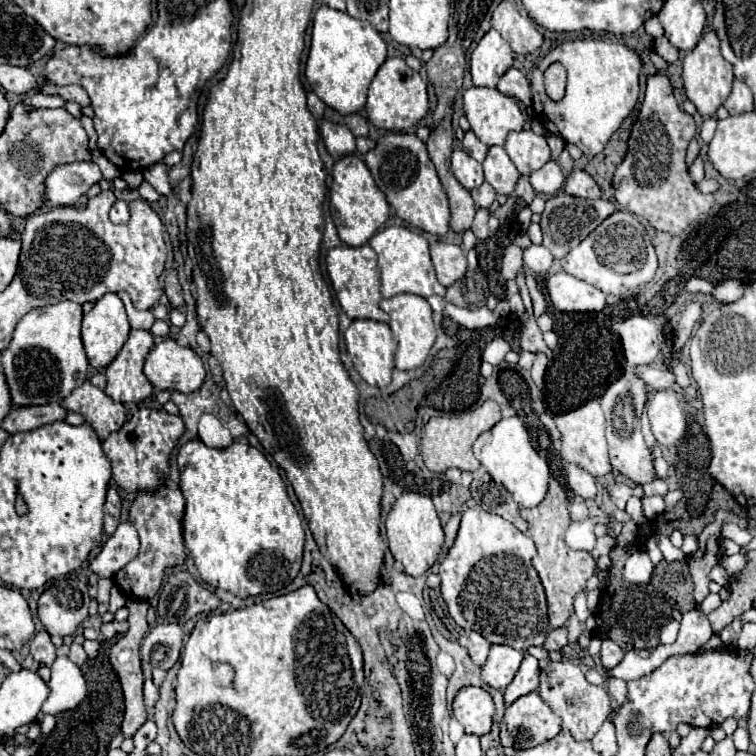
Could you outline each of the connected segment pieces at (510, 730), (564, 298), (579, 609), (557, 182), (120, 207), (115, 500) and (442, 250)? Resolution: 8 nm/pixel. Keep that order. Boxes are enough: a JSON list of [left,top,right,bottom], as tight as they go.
[[500,692,562,748],[546,272,606,312],[574,591,591,622],[530,160,566,196],[109,200,130,224],[104,488,120,536],[430,242,466,286]]

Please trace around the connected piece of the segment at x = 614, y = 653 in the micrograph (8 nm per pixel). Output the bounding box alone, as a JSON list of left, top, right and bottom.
[600,638,624,670]

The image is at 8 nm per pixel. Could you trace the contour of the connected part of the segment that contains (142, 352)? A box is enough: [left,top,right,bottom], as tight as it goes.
[104,330,154,402]

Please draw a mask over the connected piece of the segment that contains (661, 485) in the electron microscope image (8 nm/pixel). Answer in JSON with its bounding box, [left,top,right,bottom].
[644,478,668,496]

